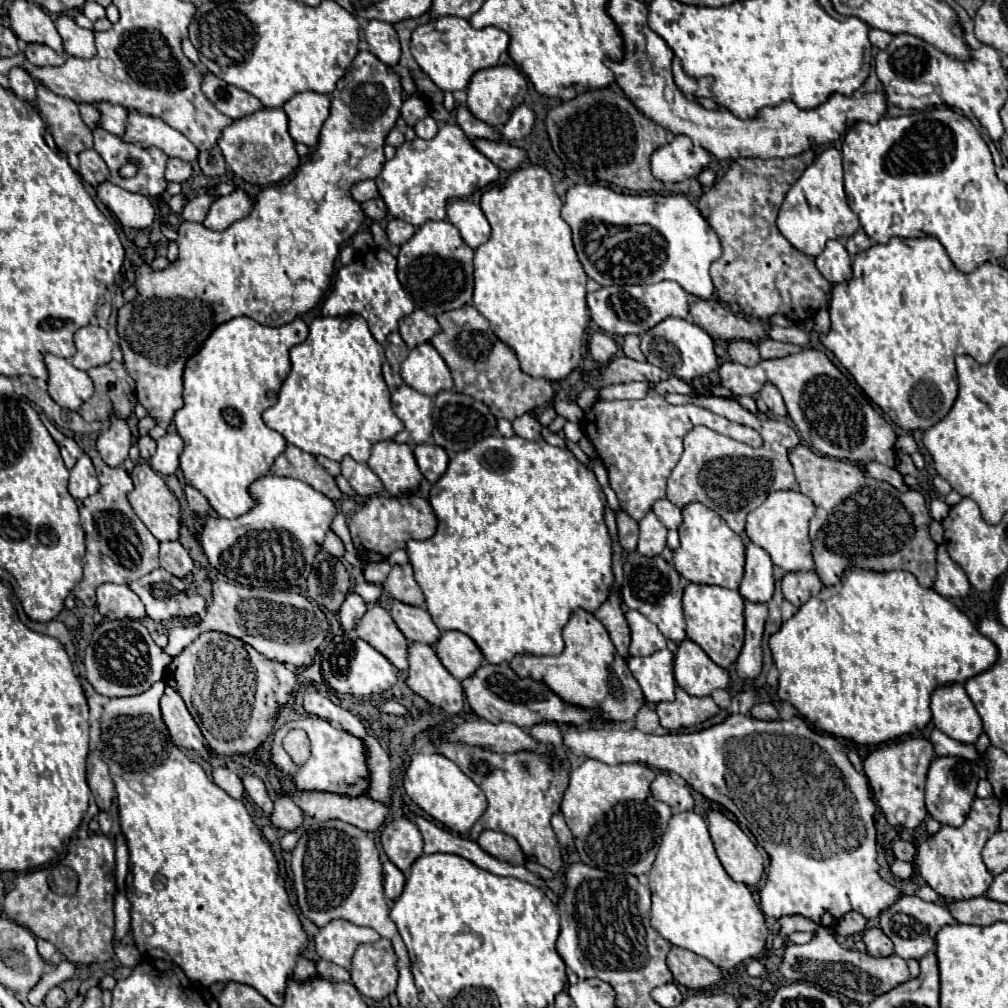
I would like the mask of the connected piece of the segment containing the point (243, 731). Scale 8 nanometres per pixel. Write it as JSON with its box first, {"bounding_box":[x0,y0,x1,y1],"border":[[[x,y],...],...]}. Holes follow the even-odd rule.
{"bounding_box":[165,631,281,763],"border":[[[205,631],[195,643],[173,657],[165,671],[165,683],[173,689],[177,685],[177,693],[183,697],[213,753],[243,755],[251,757],[253,763],[261,763],[263,743],[281,709],[275,697],[277,673],[271,659],[263,657],[237,637],[219,631]],[[245,705],[251,705],[247,727]]]}

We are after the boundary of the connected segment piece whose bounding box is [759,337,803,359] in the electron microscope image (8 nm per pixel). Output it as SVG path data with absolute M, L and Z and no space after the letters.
M765 337L765 339L759 343L759 349L761 349L761 357L763 357L763 359L775 359L775 357L785 357L785 355L797 353L797 351L803 349L803 347L779 343L779 341L773 341L773 339Z

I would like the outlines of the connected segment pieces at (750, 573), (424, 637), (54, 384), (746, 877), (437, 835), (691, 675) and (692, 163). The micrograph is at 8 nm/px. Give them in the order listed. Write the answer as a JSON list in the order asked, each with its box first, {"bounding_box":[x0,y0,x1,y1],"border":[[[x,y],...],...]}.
[{"bounding_box":[739,545,775,603],"border":[[[745,545],[745,577],[739,587],[739,593],[743,599],[755,601],[755,603],[767,603],[775,591],[773,585],[773,563],[769,553],[755,545]]]},{"bounding_box":[389,601,441,645],"border":[[[393,601],[389,613],[391,613],[395,625],[399,627],[399,631],[409,641],[421,641],[421,643],[433,645],[441,635],[441,631],[435,627],[431,615],[423,607],[413,607],[413,605],[405,605],[401,601]]]},{"bounding_box":[45,355,93,411],"border":[[[45,355],[45,365],[49,371],[47,393],[51,399],[63,409],[79,411],[79,407],[93,395],[91,377],[57,355]]]},{"bounding_box":[707,811,763,887],"border":[[[711,811],[707,815],[707,825],[717,849],[717,857],[727,875],[747,887],[757,885],[763,875],[763,857],[751,839],[735,821],[719,811]]]},{"bounding_box":[415,815,543,887],"border":[[[415,815],[415,825],[419,827],[419,831],[425,839],[423,853],[439,853],[439,851],[441,853],[455,853],[455,855],[469,859],[471,863],[477,863],[477,867],[485,867],[485,871],[493,871],[495,875],[513,875],[513,877],[525,879],[527,883],[533,883],[537,887],[543,885],[543,881],[535,873],[527,871],[525,867],[499,861],[499,859],[491,857],[489,853],[485,853],[475,841],[453,835],[451,831],[437,827],[433,821],[429,821],[421,815]]]},{"bounding_box":[673,639,729,697],"border":[[[683,639],[675,649],[673,671],[677,685],[695,697],[705,697],[729,685],[729,673],[717,667],[707,653],[691,639]]]},{"bounding_box":[651,135,711,181],"border":[[[677,135],[671,143],[659,147],[651,157],[651,171],[659,181],[681,181],[697,175],[711,161],[709,151],[693,145],[687,135]]]}]

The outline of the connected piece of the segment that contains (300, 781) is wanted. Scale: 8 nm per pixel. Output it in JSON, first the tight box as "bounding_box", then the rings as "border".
{"bounding_box":[271,715,369,795],"border":[[[309,715],[305,719],[289,721],[281,729],[275,731],[273,739],[273,749],[271,749],[271,761],[281,767],[281,735],[291,731],[293,727],[305,727],[305,733],[311,741],[311,757],[303,767],[293,767],[293,779],[297,789],[301,791],[331,791],[339,795],[361,795],[369,787],[369,771],[365,765],[365,747],[363,741],[353,737],[351,733],[343,731],[341,727],[331,725],[327,719]]]}

